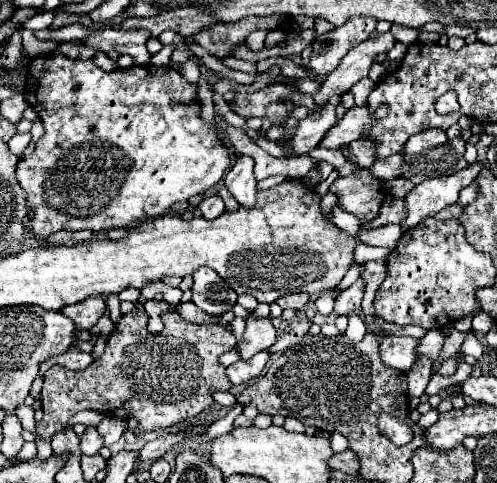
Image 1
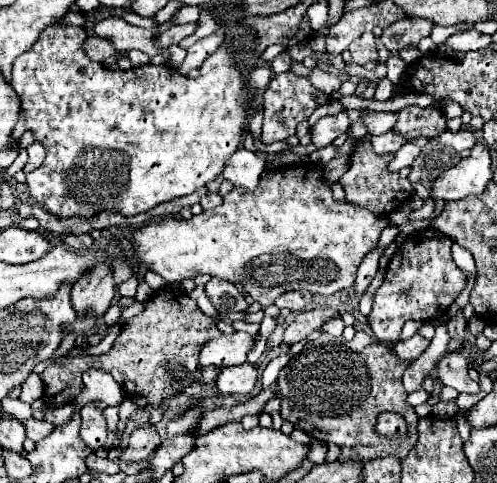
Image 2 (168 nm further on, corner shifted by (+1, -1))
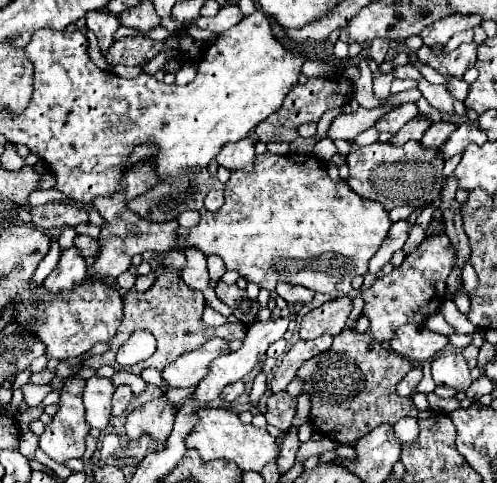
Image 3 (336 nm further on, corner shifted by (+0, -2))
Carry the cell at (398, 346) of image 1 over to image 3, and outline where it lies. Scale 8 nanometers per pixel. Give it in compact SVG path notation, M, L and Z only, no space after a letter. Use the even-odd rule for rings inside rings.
M406 324L400 330L396 330L394 338L388 342L390 350L412 360L428 360L438 350L448 346L448 336L432 332L428 326L422 324Z

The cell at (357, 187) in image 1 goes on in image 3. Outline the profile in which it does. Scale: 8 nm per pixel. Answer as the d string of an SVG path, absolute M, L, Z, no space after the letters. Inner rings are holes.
M406 142L404 146L394 144L370 144L358 146L352 144L346 164L350 168L348 184L350 188L368 200L378 200L386 210L392 210L398 204L410 204L414 208L434 202L444 186L444 158L438 156L440 148L426 148L420 142Z

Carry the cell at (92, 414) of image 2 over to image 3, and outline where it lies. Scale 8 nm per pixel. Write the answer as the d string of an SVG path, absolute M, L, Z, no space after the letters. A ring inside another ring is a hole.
M92 376L86 380L84 388L84 408L86 408L86 422L92 428L104 430L110 418L110 400L114 394L112 378Z

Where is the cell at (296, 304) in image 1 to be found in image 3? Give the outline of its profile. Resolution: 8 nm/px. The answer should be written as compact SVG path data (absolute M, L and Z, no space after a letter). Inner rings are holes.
M280 282L280 286L276 286L276 292L278 296L282 296L288 304L296 304L296 302L312 302L314 298L314 292L304 288L304 286L298 286L298 284L288 284L288 282Z

